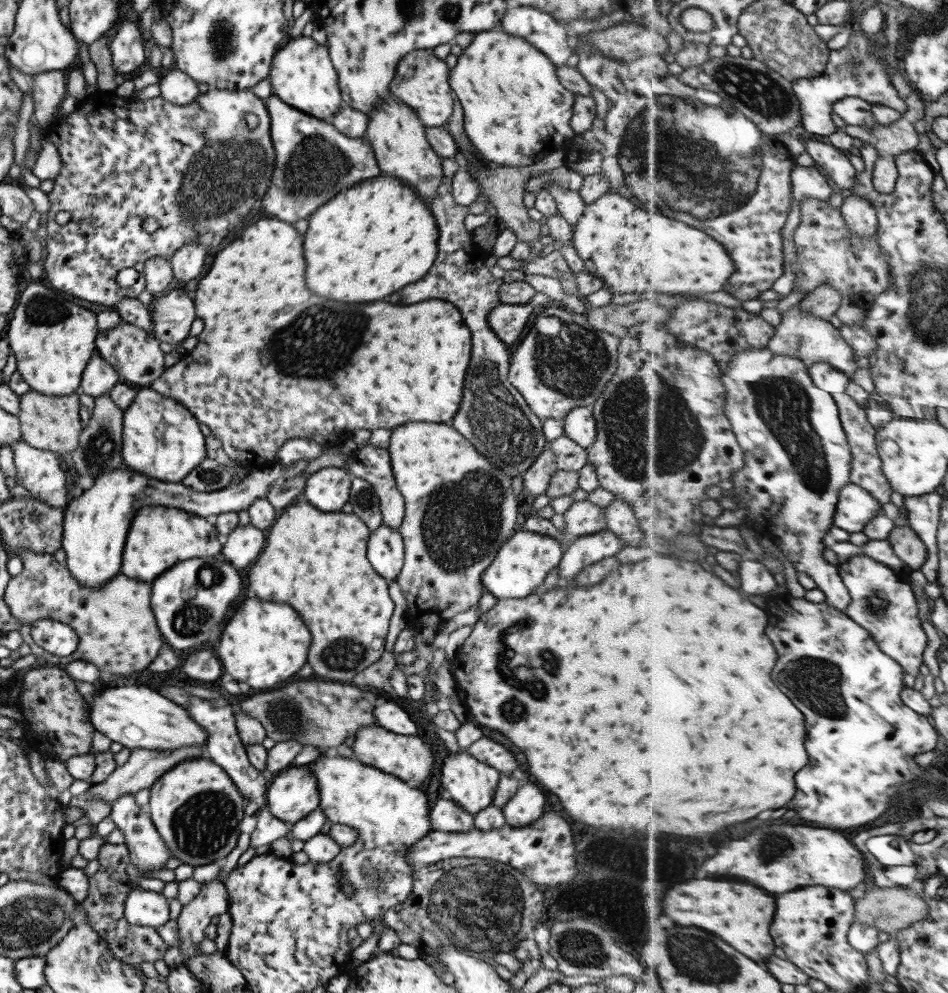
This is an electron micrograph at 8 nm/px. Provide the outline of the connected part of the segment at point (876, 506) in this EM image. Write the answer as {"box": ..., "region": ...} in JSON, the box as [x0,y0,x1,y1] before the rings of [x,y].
{"box":[834,482,882,534],"region":[[[851,482],[842,490],[835,513],[834,526],[849,534],[864,532],[868,522],[882,512],[882,502],[876,499],[865,487]]]}

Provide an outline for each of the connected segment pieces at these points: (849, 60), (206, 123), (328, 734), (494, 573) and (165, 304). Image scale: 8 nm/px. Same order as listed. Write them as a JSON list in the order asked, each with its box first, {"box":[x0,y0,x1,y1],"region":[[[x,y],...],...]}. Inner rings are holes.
[{"box":[793,27,907,136],"region":[[[854,27],[847,46],[830,51],[830,59],[825,72],[817,78],[800,78],[793,82],[795,94],[800,100],[800,109],[803,114],[804,130],[819,136],[829,136],[835,131],[843,132],[834,126],[829,114],[834,112],[834,104],[848,96],[855,96],[870,102],[882,104],[897,110],[903,115],[907,112],[906,99],[899,96],[897,88],[891,84],[890,74],[893,72],[889,65],[875,52],[875,40],[864,31]],[[861,62],[854,69],[854,64]]]},{"box":[42,88,275,309],"region":[[[209,88],[184,106],[170,104],[159,96],[134,101],[130,97],[103,94],[97,90],[86,95],[77,105],[74,112],[43,128],[61,161],[53,187],[46,194],[49,208],[42,260],[45,278],[58,292],[111,309],[122,298],[136,298],[144,289],[141,274],[148,258],[160,256],[169,260],[176,250],[191,240],[191,236],[201,236],[201,242],[211,250],[253,210],[255,202],[261,205],[260,199],[270,185],[275,151],[264,102],[250,89],[229,92]],[[247,112],[257,117],[254,129],[245,125],[243,114]],[[59,210],[71,214],[65,225],[54,221]],[[145,218],[157,220],[154,232],[141,229]],[[122,268],[134,268],[139,274],[133,285],[123,288],[115,283],[115,275]]]},{"box":[241,682,381,754],"region":[[[289,682],[271,692],[249,696],[241,702],[244,710],[266,730],[266,737],[274,743],[285,740],[296,740],[305,746],[313,746],[318,754],[327,748],[335,748],[343,744],[345,738],[354,736],[362,726],[375,725],[373,708],[381,700],[373,692],[353,684],[337,684],[337,682]]]},{"box":[480,531,564,598],"region":[[[514,531],[496,550],[496,555],[480,576],[482,589],[501,598],[523,598],[536,593],[541,587],[543,578],[551,568],[558,565],[564,551],[561,542],[547,536],[529,531]]]},{"box":[149,284,195,348],"region":[[[181,284],[171,286],[159,295],[152,295],[149,308],[153,337],[159,343],[167,343],[175,348],[189,333],[191,322],[195,320],[193,302],[181,288]]]}]

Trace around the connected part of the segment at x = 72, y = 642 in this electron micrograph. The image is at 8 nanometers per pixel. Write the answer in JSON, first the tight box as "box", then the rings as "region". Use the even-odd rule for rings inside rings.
{"box":[29,618,78,657],"region":[[[50,618],[31,622],[29,636],[35,645],[41,647],[44,653],[59,657],[71,654],[76,650],[78,643],[77,635],[70,626]]]}

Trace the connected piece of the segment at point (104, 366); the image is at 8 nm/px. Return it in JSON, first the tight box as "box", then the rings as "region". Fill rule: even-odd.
{"box":[79,352,118,398],"region":[[[94,352],[85,364],[81,374],[79,393],[97,398],[100,394],[105,394],[115,387],[118,375],[115,369],[105,362]]]}

